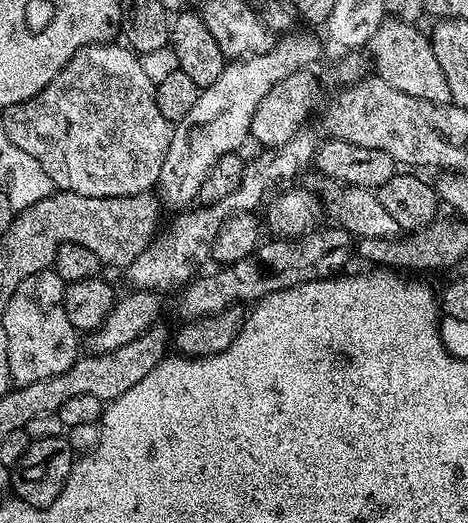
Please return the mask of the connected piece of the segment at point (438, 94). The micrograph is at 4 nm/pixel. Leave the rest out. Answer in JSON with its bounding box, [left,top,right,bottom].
[366,17,452,103]

